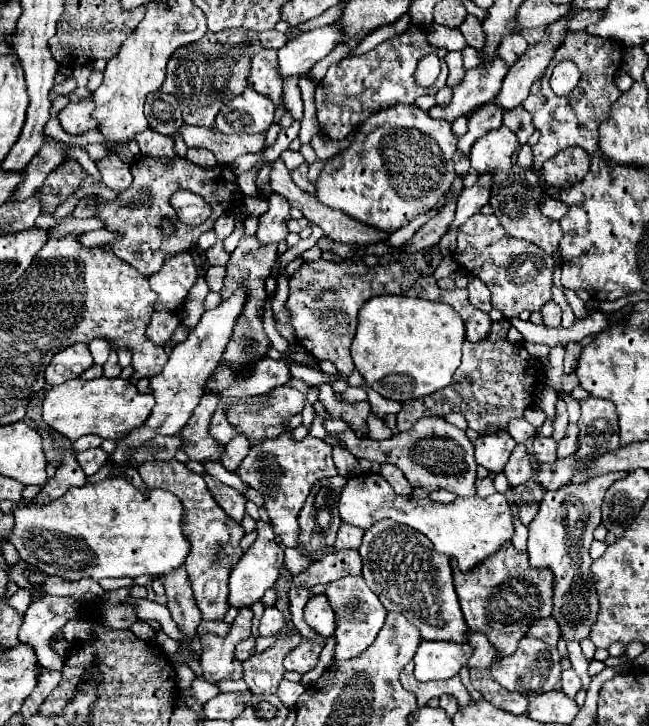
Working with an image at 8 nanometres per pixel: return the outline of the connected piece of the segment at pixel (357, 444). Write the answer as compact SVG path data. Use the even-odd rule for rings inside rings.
M423 417L409 431L397 433L391 439L383 439L383 441L359 439L359 437L355 437L355 433L351 429L331 435L327 441L329 443L339 441L355 457L361 457L367 461L377 461L377 463L397 465L415 489L423 489L429 493L435 489L445 489L459 497L475 495L475 479L477 479L475 447L467 439L463 429L447 423L443 417Z

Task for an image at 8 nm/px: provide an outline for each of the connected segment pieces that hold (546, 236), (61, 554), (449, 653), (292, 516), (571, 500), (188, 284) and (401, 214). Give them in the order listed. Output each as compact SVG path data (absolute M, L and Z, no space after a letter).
M499 127L475 141L469 161L479 175L495 173L495 189L491 191L489 205L493 207L493 215L503 221L503 229L507 229L511 237L531 241L551 255L559 247L563 231L559 229L559 221L551 221L541 213L541 199L549 197L549 189L567 189L581 181L589 171L589 155L579 147L567 147L555 157L547 159L541 169L535 169L533 165L523 169L519 163L513 163L513 153L517 147L519 141L515 133L511 133L507 127Z
M109 477L95 485L71 487L63 497L47 505L21 505L13 509L15 527L7 537L29 565L35 565L45 575L57 575L65 581L79 581L91 577L95 581L103 577L139 577L153 575L161 577L171 569L185 563L191 543L183 535L183 503L165 489L147 487L147 493L131 485L125 477Z
M421 641L413 663L415 663L415 679L417 681L435 681L449 679L459 673L461 667L467 665L473 647L461 645L453 641Z
M287 431L283 433L283 437L277 437L275 441L263 441L263 445L255 445L255 449L249 449L247 457L241 461L235 473L241 475L241 481L245 481L249 487L263 493L265 509L271 517L271 527L281 537L283 545L297 547L297 533L299 533L297 515L315 481L323 479L325 475L333 475L333 469L337 467L331 459L329 443L315 437L295 441L293 433Z
M605 473L591 479L585 485L565 485L559 491L547 491L541 499L539 513L529 523L529 565L533 569L549 569L553 573L553 617L559 621L561 637L571 641L583 641L591 633L591 625L599 613L599 597L591 581L589 545L593 531L601 523L601 501L609 485L629 473Z
M189 251L169 257L163 269L149 277L151 289L159 295L155 309L165 309L173 313L179 311L195 281L197 281L197 269L193 265Z
M393 105L391 109L381 109L359 125L355 141L343 153L327 161L327 167L317 179L317 199L331 209L343 211L359 223L393 233L417 215L429 211L449 191L455 179L455 147L457 137L449 121L433 119L429 113L417 109L415 105Z

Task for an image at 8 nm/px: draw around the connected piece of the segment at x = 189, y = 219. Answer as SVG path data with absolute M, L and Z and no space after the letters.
M175 191L171 195L171 207L177 209L177 219L185 225L199 225L211 215L209 203L203 197L187 191Z

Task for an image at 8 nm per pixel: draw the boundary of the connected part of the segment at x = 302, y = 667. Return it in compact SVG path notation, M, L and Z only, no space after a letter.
M301 639L301 643L285 655L283 665L285 665L287 671L307 673L317 665L321 649L323 649L323 645L319 645L315 641L309 641L309 639Z

